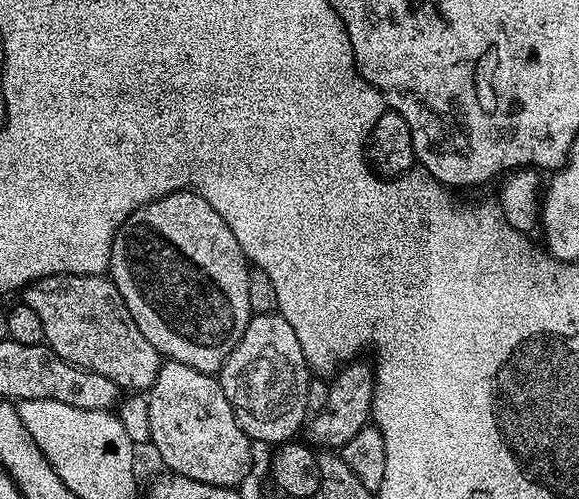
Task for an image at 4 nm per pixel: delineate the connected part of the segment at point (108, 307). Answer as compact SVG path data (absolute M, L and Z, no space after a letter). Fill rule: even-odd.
M52 275L24 288L24 306L35 309L45 326L45 343L72 367L103 373L129 393L145 393L155 385L163 357L139 333L112 278L105 275Z

